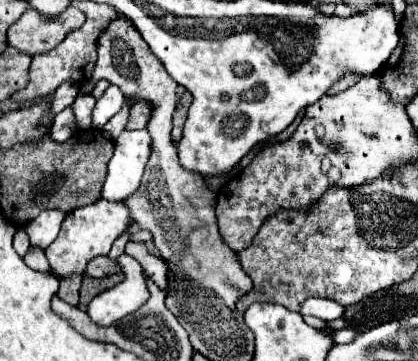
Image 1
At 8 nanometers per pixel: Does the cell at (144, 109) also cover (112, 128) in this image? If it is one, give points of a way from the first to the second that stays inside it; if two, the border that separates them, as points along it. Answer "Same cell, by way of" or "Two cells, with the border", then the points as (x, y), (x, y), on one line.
Two cells, with the border (126, 129), (129, 111), (133, 103)

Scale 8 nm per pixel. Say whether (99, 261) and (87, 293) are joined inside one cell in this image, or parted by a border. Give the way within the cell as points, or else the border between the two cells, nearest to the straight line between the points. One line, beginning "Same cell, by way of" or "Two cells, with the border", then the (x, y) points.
Two cells, with the border (84, 274), (91, 276), (92, 278), (105, 278), (106, 276), (113, 276), (114, 274), (117, 274), (121, 271)

